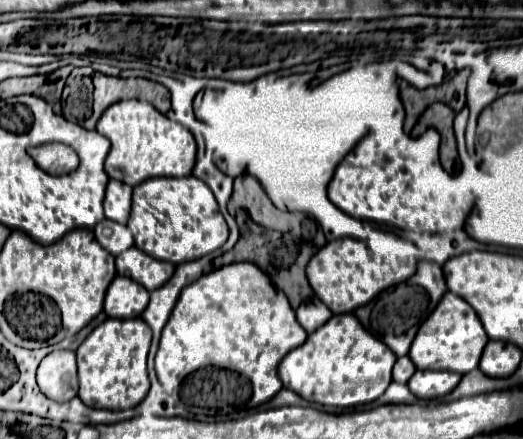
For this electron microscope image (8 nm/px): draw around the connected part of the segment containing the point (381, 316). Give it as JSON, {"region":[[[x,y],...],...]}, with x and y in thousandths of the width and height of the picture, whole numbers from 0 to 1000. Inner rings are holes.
{"region":[[[803,595],[795,622],[780,640],[730,663],[707,690],[700,690],[696,699],[685,699],[677,708],[677,718],[685,722],[685,731],[696,740],[696,749],[704,759],[711,759],[727,777],[734,777],[742,790],[750,790],[750,800],[761,813],[769,813],[769,809],[780,809],[780,795],[788,786],[788,772],[792,772],[799,745],[837,695],[837,686],[845,681],[853,658],[857,654],[853,654],[853,640],[845,626],[845,608],[826,595]]]}

